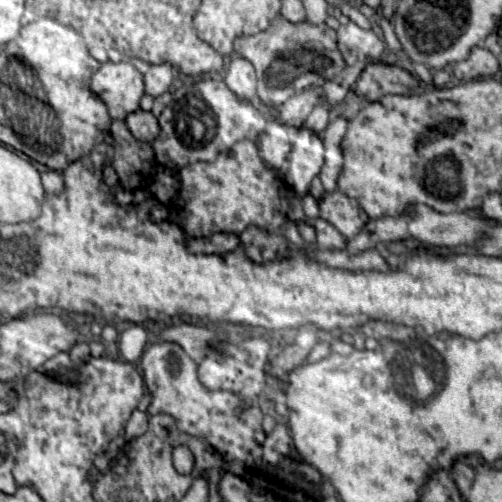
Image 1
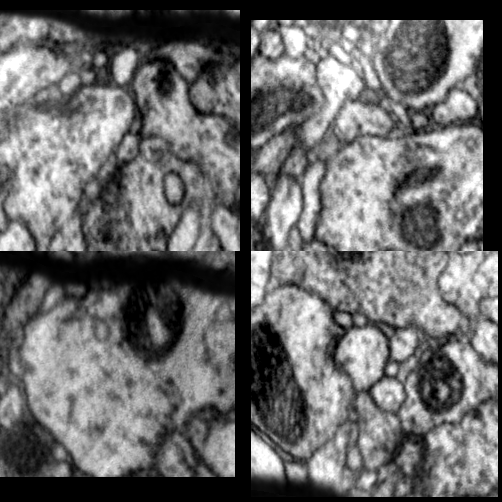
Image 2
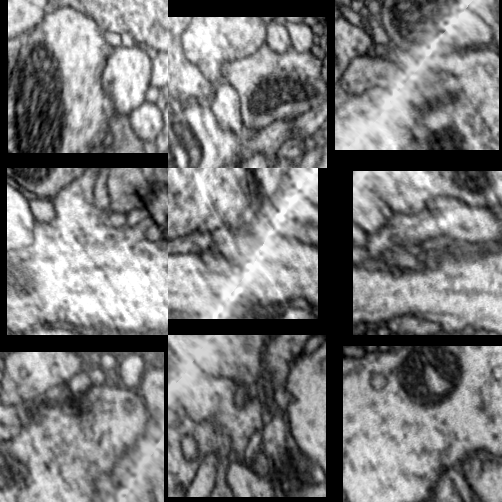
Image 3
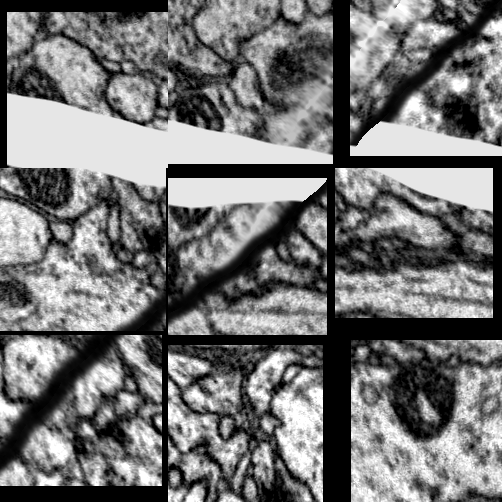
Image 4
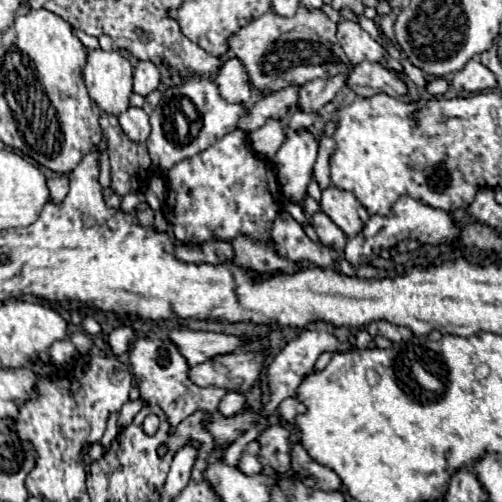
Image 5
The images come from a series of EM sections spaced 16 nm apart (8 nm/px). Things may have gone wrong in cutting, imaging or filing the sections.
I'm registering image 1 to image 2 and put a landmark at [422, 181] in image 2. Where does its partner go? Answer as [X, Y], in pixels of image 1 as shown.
[444, 135]

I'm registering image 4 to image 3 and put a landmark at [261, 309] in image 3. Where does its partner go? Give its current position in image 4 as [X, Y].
[249, 356]

